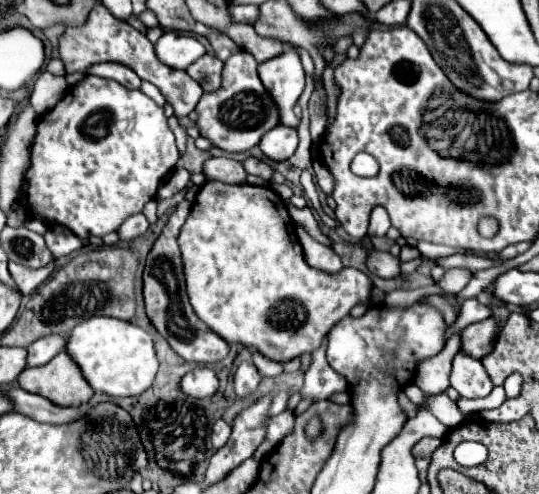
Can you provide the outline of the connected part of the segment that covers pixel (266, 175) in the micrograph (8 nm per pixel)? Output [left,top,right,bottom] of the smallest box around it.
[245,159,273,181]

